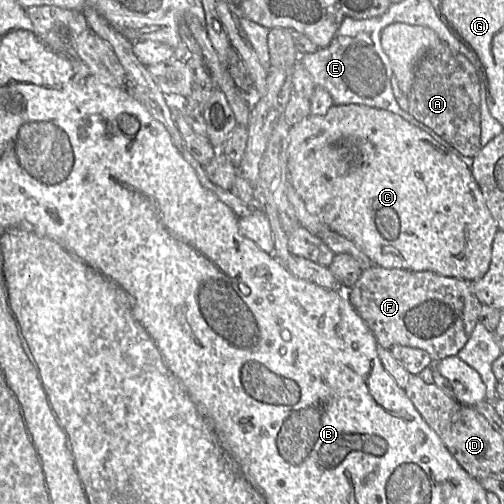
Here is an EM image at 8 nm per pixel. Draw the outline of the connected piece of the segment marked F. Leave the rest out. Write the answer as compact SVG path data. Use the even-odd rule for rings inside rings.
M377 265L363 270L346 295L374 334L378 345L386 349L394 345L419 348L425 350L433 361L458 354L479 322L482 308L471 281L432 271Z

